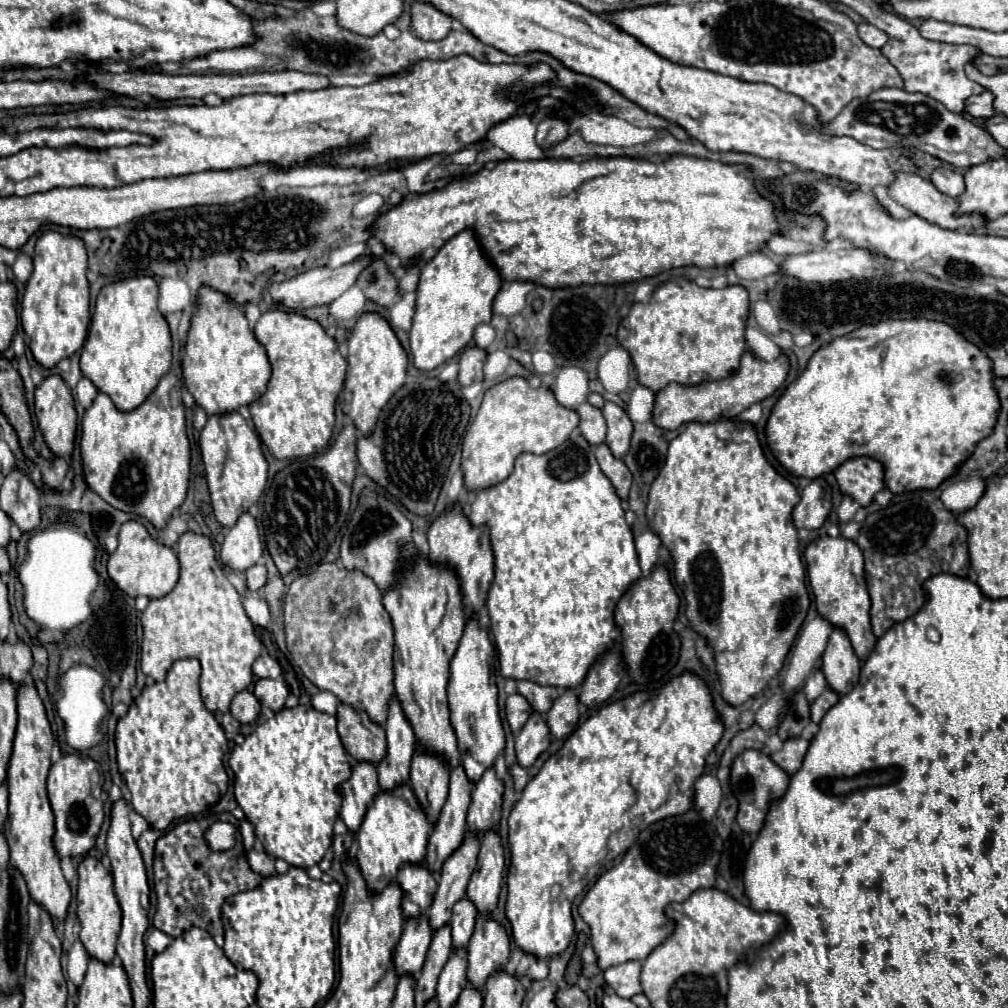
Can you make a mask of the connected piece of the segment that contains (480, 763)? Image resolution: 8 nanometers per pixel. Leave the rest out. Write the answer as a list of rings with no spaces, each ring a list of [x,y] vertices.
[[[469,618],[459,648],[451,660],[451,678],[449,678],[447,692],[449,692],[451,724],[455,728],[457,742],[461,748],[461,766],[471,784],[475,784],[485,770],[493,768],[495,760],[505,750],[505,736],[503,736],[499,708],[497,708],[493,656],[495,656],[495,648],[487,632],[481,630],[475,618]]]

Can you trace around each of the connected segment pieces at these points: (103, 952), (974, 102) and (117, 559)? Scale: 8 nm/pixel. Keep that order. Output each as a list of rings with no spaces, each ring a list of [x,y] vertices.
[[[87,856],[79,864],[79,886],[77,886],[77,916],[81,922],[79,940],[85,946],[87,954],[91,958],[97,958],[99,962],[111,964],[115,958],[115,942],[121,930],[121,908],[113,892],[113,878],[103,868],[103,864],[91,856]]]
[[[985,92],[985,94],[977,94],[973,98],[967,98],[965,100],[965,112],[971,116],[971,118],[991,118],[995,114],[993,110],[993,94]]]
[[[125,522],[119,532],[119,546],[109,556],[107,572],[115,586],[131,598],[163,598],[175,588],[179,580],[179,560],[171,548],[155,542],[141,522]]]

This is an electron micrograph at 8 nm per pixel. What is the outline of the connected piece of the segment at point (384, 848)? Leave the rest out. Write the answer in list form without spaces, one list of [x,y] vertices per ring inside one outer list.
[[[399,786],[393,792],[381,792],[375,798],[357,832],[359,848],[355,856],[369,892],[381,892],[389,886],[405,862],[423,862],[429,830],[431,824],[409,786]]]

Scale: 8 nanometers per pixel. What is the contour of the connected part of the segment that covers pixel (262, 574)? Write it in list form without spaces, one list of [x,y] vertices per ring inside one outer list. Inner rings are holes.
[[[255,564],[245,572],[245,576],[247,576],[247,588],[251,592],[255,592],[255,590],[263,588],[267,582],[267,568],[263,564]]]

